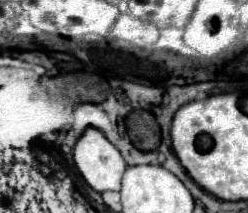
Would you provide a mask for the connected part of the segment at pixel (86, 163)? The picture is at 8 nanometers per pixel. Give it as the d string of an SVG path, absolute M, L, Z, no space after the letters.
M87 128L83 132L83 136L77 140L75 148L73 148L73 160L77 170L81 172L81 176L85 178L85 182L97 190L97 192L105 192L105 190L121 190L121 176L127 168L125 160L121 158L121 152L95 128Z

